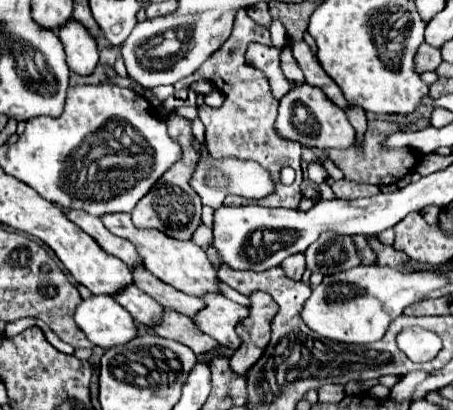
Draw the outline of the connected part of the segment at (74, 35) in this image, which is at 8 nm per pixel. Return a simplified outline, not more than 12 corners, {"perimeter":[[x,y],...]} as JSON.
{"perimeter":[[76,20],[58,30],[68,68],[80,76],[98,64],[98,44]]}

